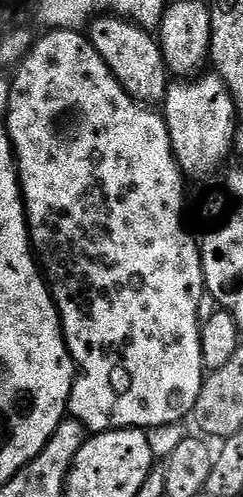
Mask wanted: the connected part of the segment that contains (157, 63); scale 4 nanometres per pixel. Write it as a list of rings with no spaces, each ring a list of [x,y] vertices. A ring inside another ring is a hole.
[[[98,16],[89,23],[88,37],[100,52],[120,85],[143,104],[158,104],[166,97],[168,71],[159,46],[159,39],[143,26],[121,16]]]

